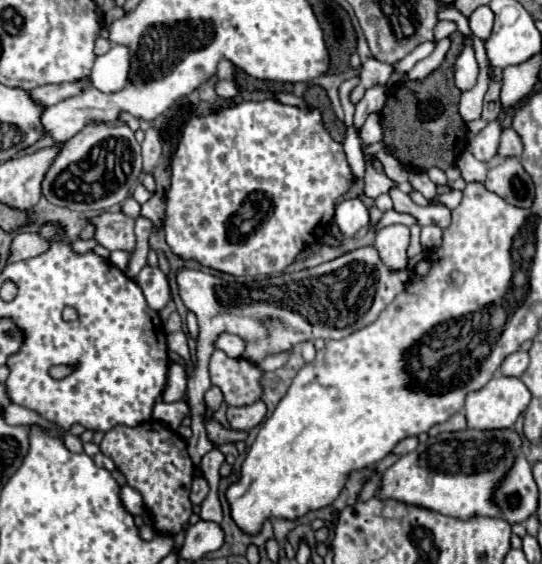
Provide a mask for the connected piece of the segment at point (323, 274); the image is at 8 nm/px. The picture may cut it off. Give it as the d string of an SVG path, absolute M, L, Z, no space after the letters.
M357 248L331 262L301 272L281 274L277 278L267 278L261 282L237 282L223 280L215 274L201 270L181 268L175 274L179 296L187 310L197 314L199 338L197 338L197 362L193 366L184 364L183 359L169 351L169 364L179 363L187 372L187 406L191 410L191 430L193 436L187 442L189 456L195 464L195 474L199 472L201 458L213 448L207 436L207 406L203 394L212 383L209 375L209 360L215 350L215 340L219 334L237 334L247 342L243 358L251 362L261 362L269 354L281 350L291 350L295 344L311 338L345 338L377 320L377 316L393 302L397 294L409 282L407 270L389 272L375 248Z

